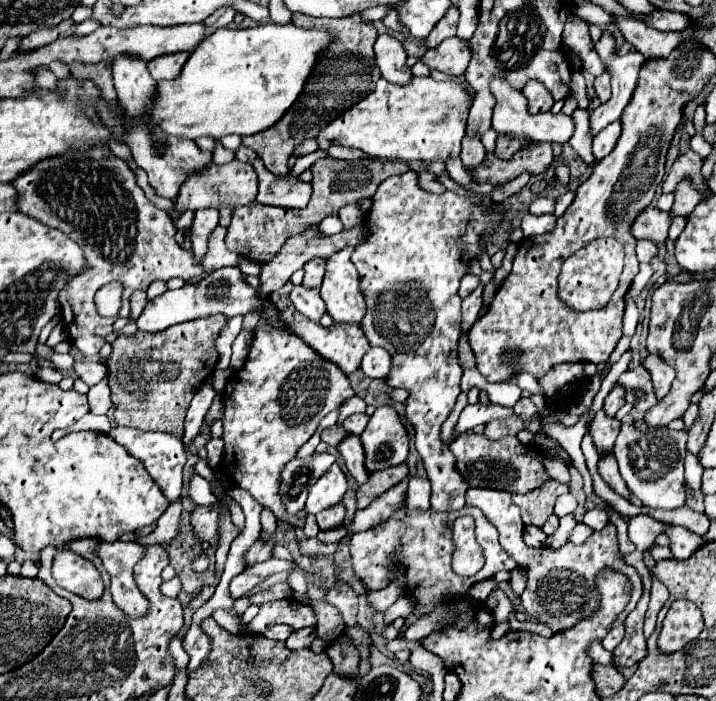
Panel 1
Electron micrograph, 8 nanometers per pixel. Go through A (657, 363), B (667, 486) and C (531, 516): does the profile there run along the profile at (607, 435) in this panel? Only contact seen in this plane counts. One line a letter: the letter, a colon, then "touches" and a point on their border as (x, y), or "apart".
A: apart
B: touches (617, 436)
C: apart

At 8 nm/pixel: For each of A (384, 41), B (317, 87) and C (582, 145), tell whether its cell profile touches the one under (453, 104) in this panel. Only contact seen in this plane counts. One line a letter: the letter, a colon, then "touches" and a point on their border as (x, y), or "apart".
A: touches (395, 82)
B: touches (349, 108)
C: apart

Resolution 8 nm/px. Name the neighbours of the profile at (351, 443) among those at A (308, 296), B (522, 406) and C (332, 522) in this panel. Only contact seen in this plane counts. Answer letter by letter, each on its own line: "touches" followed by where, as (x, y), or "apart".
A: apart
B: apart
C: apart

